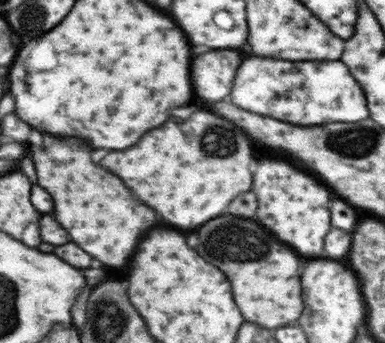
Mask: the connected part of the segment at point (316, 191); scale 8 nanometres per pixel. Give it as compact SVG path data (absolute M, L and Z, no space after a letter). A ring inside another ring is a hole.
M264 160L252 176L252 192L258 200L256 220L274 232L280 242L294 246L298 254L308 258L324 258L322 240L330 230L328 224L328 192L306 174L290 168L284 162Z

